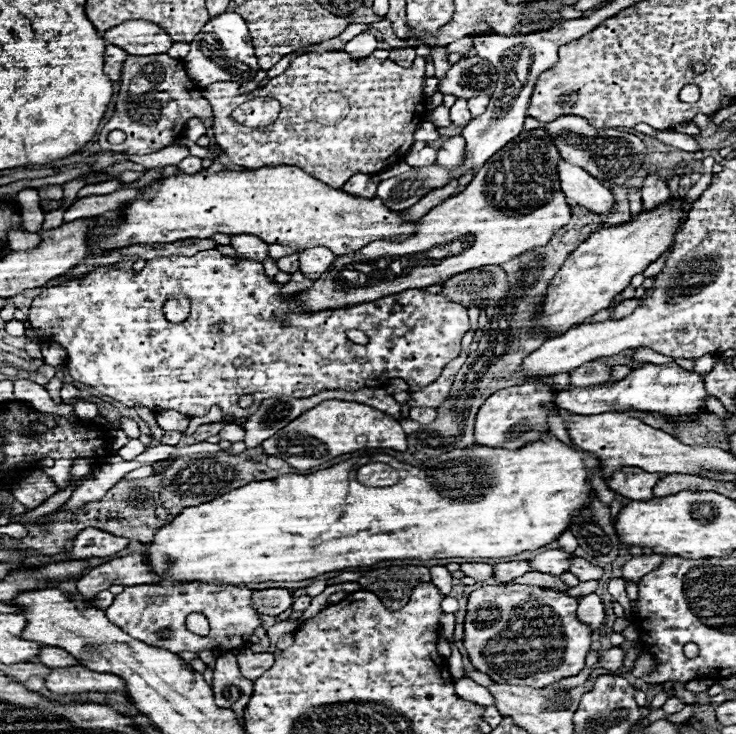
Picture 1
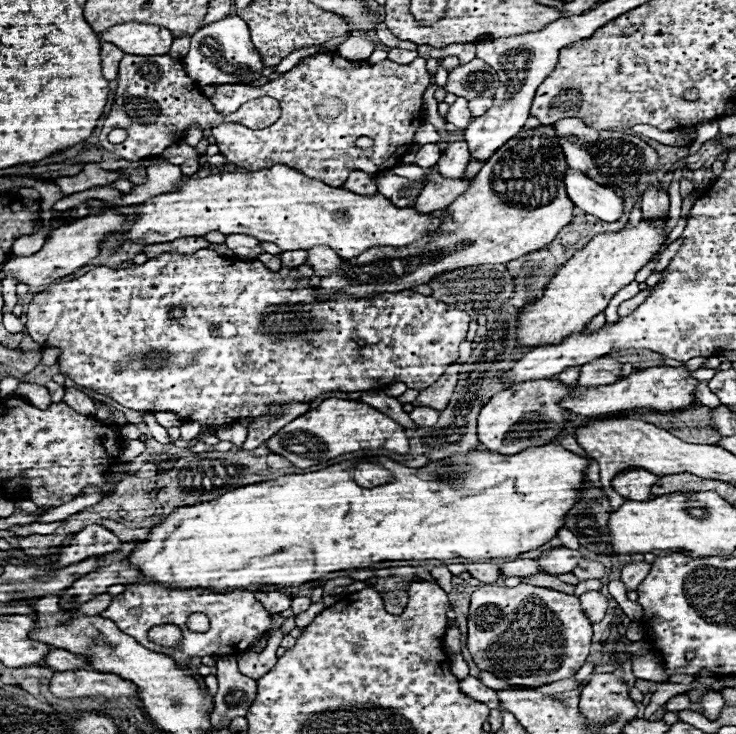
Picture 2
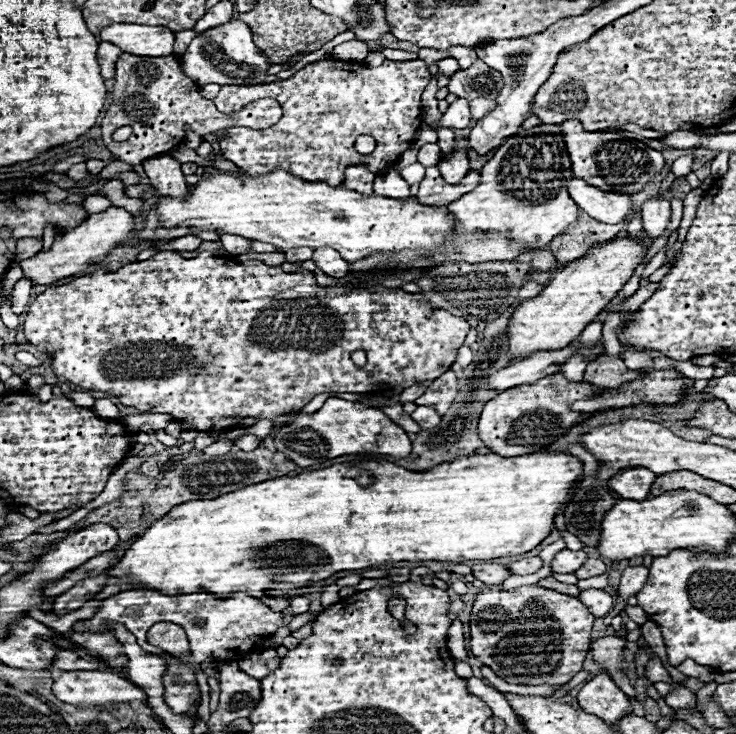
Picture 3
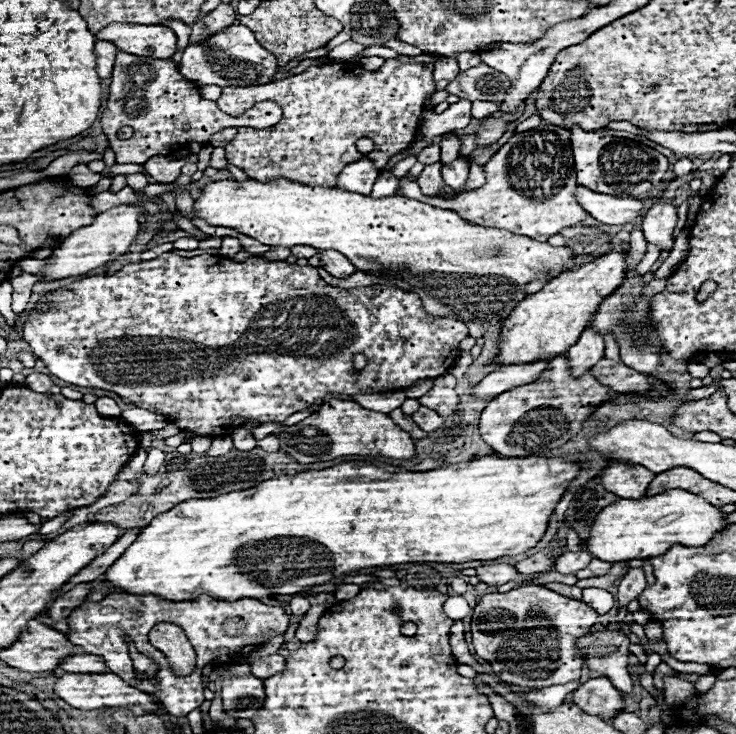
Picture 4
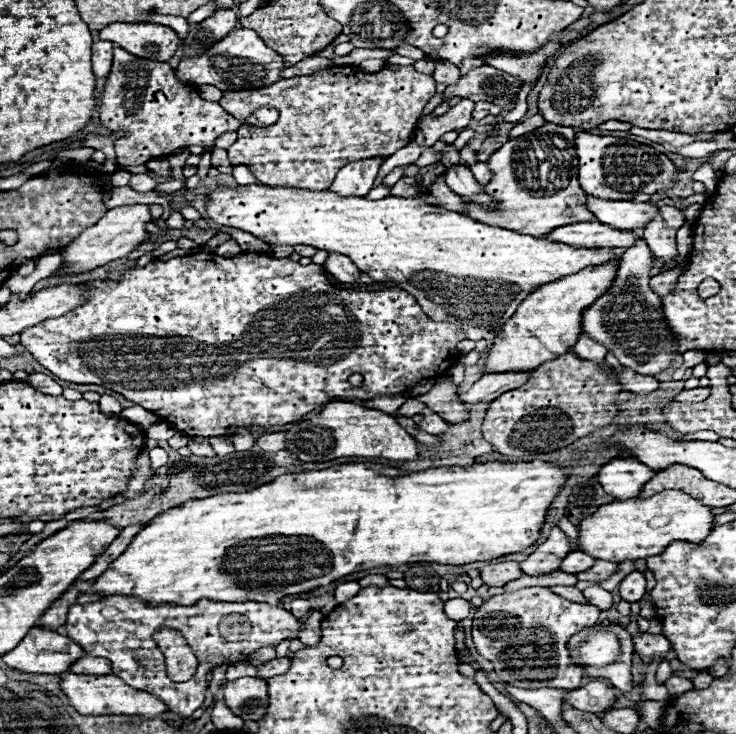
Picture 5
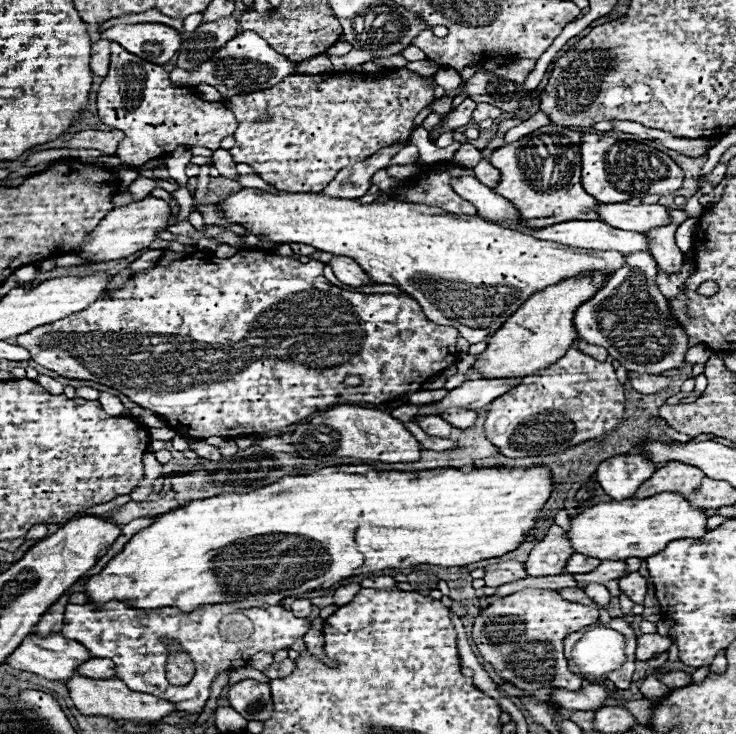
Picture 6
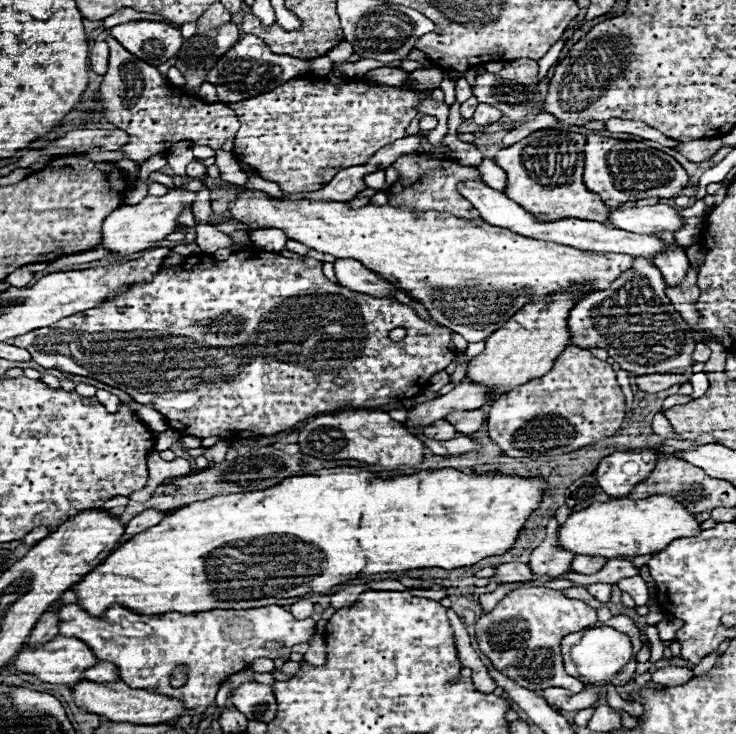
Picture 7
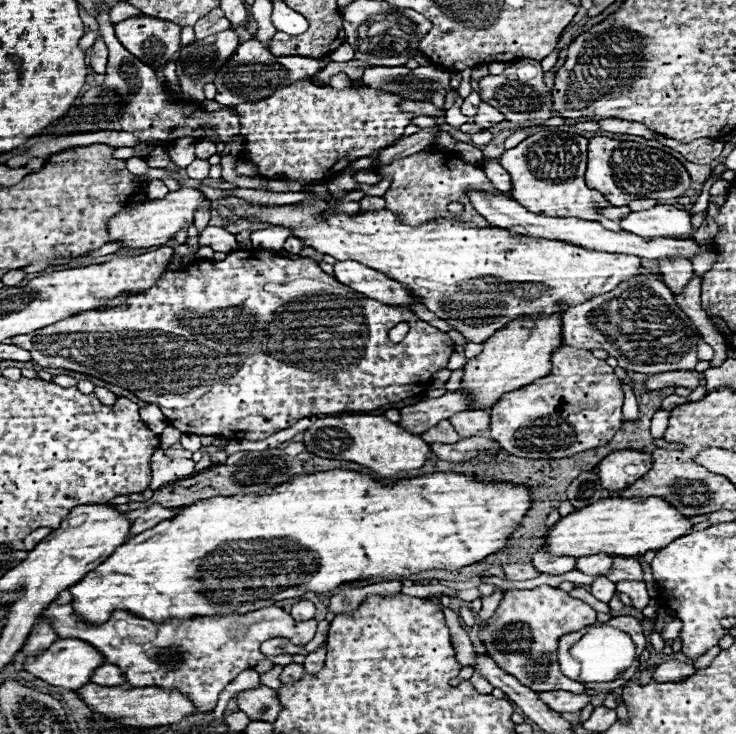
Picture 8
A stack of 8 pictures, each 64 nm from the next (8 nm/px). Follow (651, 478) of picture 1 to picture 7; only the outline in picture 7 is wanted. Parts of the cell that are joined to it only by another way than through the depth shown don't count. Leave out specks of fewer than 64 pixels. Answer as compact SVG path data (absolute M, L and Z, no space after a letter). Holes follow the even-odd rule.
M614 452L596 468L596 480L612 498L626 498L656 466L656 452Z

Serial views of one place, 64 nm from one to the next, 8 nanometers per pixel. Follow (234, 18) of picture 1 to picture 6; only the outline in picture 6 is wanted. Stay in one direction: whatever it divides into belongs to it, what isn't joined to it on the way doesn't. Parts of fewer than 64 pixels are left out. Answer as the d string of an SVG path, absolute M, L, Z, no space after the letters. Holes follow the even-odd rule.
M242 30L242 32L236 34L232 40L228 40L220 50L216 50L210 60L204 60L194 72L188 72L188 70L182 70L182 68L174 68L174 70L170 72L170 78L172 78L176 84L182 84L182 86L210 84L210 86L214 86L224 98L230 98L230 96L242 94L242 92L256 92L256 90L272 88L274 84L278 84L278 82L282 82L286 76L290 76L294 68L296 68L294 62L290 62L286 56L274 52L274 50L266 44L266 40L262 40L256 32Z

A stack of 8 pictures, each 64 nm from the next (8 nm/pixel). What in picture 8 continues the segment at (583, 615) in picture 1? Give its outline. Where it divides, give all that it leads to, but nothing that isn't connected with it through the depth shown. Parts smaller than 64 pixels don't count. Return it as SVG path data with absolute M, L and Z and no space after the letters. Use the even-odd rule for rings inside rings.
M598 578L592 586L590 586L590 592L600 600L600 602L610 602L610 598L614 596L616 588L610 580L604 580L604 578Z

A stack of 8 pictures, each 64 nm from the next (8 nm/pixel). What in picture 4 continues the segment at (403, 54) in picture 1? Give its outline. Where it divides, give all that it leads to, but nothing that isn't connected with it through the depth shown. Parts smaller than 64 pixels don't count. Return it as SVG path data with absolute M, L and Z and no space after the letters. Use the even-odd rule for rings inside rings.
M370 46L366 47L364 49L362 57L368 57L368 56L379 56L387 59L396 59L399 54L392 50L391 48L385 47L385 46Z

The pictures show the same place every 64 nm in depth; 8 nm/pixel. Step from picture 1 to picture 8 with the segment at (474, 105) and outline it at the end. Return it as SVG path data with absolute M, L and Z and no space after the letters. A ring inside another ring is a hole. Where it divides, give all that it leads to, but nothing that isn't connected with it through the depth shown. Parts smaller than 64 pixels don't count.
M480 104L480 106L478 106L478 114L474 116L474 122L476 122L480 128L490 128L490 126L502 122L502 120L506 120L506 118L504 118L496 108L492 108L490 104Z

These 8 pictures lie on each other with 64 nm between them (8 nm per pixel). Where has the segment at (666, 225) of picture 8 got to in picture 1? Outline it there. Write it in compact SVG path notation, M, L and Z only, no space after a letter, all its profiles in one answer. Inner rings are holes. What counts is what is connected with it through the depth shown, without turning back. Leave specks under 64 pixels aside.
M562 158L558 162L558 180L566 198L572 198L580 206L604 216L612 210L614 200L610 190L604 184L600 184L594 176L590 176L586 170Z

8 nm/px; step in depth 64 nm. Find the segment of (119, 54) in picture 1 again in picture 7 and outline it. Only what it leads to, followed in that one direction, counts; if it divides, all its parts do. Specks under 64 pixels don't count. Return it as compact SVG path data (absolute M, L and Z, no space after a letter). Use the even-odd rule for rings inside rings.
M102 40L102 42L94 42L92 44L92 50L90 50L90 68L104 76L106 70L108 70L108 44Z

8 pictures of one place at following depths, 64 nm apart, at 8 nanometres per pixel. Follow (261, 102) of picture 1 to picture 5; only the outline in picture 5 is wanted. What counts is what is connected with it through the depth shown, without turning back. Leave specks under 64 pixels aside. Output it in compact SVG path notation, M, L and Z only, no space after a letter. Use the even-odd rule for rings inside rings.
M118 46L114 48L112 72L102 92L100 122L110 132L128 130L126 138L114 142L120 166L146 164L156 156L166 156L194 144L214 148L220 134L242 126L242 122L224 112L218 102L202 100L192 84L180 82L170 64L130 56ZM262 106L258 110L254 110L254 114L250 114L250 118L246 118L246 124L254 124L254 126L266 126L266 124L274 124L278 120L278 112L272 106Z

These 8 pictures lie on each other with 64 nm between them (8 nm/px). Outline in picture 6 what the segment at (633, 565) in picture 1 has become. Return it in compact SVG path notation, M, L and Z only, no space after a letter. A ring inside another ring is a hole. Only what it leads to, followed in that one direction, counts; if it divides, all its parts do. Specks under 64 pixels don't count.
M632 572L632 574L624 576L624 578L620 578L620 590L632 602L642 604L644 602L644 594L646 594L646 578L640 576L638 572Z

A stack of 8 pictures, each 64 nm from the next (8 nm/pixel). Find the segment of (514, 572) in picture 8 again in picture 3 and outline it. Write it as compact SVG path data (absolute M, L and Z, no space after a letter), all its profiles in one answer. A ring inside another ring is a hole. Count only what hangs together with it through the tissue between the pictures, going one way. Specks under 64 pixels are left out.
M490 562L474 564L472 574L474 574L474 578L478 578L480 582L484 582L488 586L502 584L510 576L510 572L506 572L506 568L502 564L490 564Z

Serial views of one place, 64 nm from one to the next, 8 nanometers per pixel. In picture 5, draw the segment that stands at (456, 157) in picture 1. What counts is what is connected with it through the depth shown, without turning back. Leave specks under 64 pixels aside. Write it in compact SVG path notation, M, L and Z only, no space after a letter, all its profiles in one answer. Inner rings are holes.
M456 164L456 166L446 168L444 180L460 196L468 196L472 200L478 200L478 204L492 204L490 196L486 196L482 192L482 186L474 180L474 176L472 176L472 172L470 172L468 166Z

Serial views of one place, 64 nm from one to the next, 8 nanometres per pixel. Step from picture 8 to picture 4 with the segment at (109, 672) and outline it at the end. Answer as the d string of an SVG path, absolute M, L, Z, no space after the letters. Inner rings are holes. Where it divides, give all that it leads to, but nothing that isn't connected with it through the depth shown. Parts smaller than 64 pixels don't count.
M78 652L78 654L68 656L68 658L60 664L60 668L62 668L64 672L84 672L84 674L88 674L88 672L92 672L92 674L106 672L104 660L102 660L100 656L90 656L90 654L86 654L86 652Z

